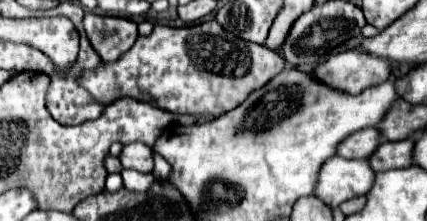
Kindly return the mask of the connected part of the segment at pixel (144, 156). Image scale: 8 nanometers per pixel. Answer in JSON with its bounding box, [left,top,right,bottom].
[120,143,154,173]

